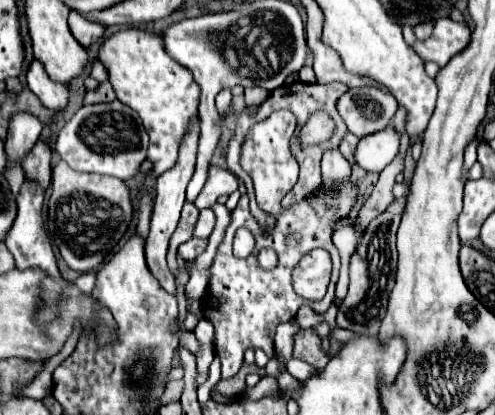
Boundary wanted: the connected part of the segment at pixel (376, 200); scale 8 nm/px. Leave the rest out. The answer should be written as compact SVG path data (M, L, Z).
M397 155L395 159L380 173L379 180L356 218L361 230L360 240L372 219L383 213L394 201L392 187L396 176L404 169L405 155Z

